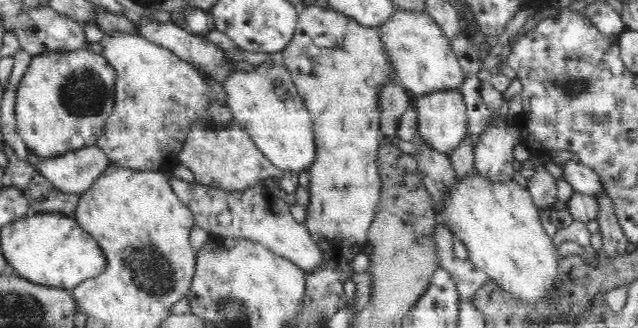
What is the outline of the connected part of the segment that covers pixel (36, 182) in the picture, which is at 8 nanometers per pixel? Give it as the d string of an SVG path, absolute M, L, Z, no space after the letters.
M32 172L29 177L30 183L22 192L30 208L28 217L45 214L75 218L80 194L61 192L37 173Z

